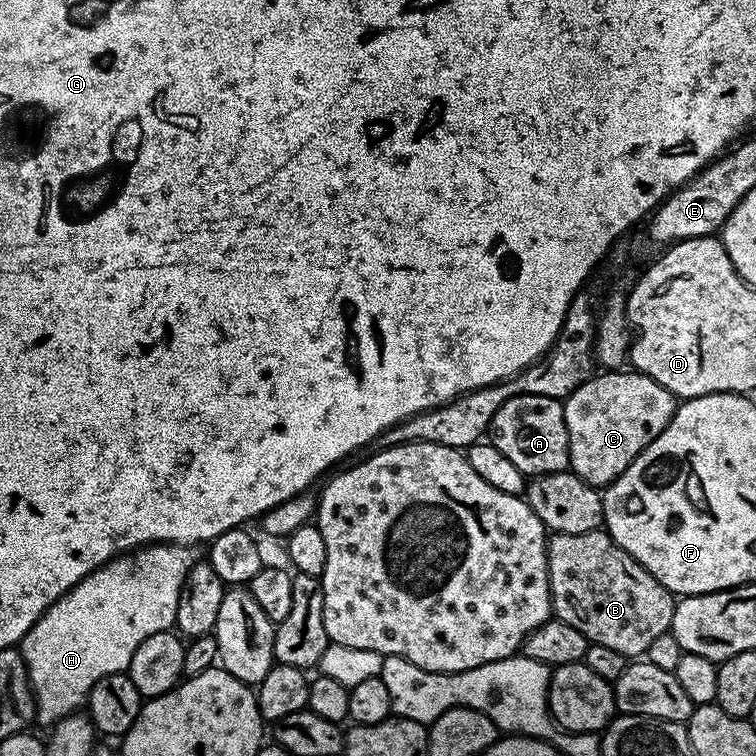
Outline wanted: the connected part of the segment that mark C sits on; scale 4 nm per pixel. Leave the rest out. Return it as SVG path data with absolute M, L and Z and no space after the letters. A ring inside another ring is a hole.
M604 370L601 373L601 376L593 375L563 401L569 467L575 476L593 488L605 488L617 480L630 462L634 462L634 458L638 458L638 454L642 454L642 450L646 450L666 426L670 426L670 418L674 418L678 407L678 398L673 392L641 372Z

